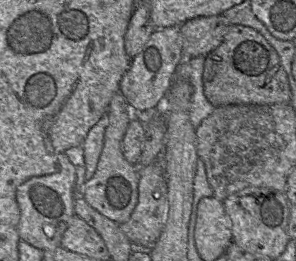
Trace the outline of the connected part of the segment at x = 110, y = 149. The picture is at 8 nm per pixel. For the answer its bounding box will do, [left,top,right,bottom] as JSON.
[84,91,138,224]

